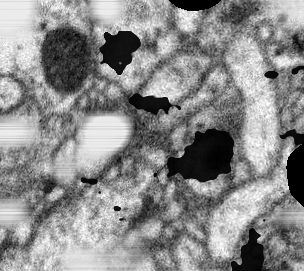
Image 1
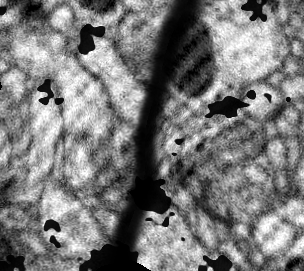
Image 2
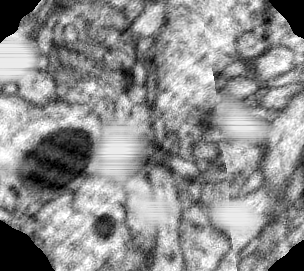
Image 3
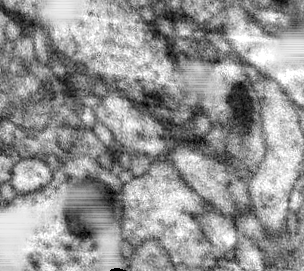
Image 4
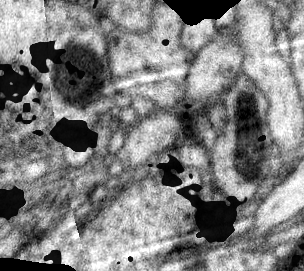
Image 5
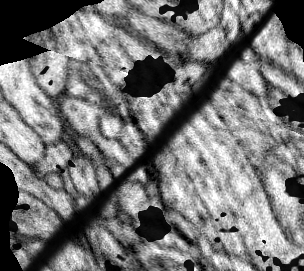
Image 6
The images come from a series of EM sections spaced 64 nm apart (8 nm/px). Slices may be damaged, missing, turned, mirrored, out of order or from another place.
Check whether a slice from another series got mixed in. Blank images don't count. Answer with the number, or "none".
6

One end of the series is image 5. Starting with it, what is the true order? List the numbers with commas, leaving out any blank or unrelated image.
5, 4, 1, 3, 2

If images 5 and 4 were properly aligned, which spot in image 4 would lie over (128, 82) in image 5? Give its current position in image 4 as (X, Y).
(130, 191)

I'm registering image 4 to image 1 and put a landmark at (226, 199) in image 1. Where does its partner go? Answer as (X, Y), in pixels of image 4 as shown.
(244, 54)

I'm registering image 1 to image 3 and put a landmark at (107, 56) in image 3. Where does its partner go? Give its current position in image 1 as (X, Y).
(18, 185)

